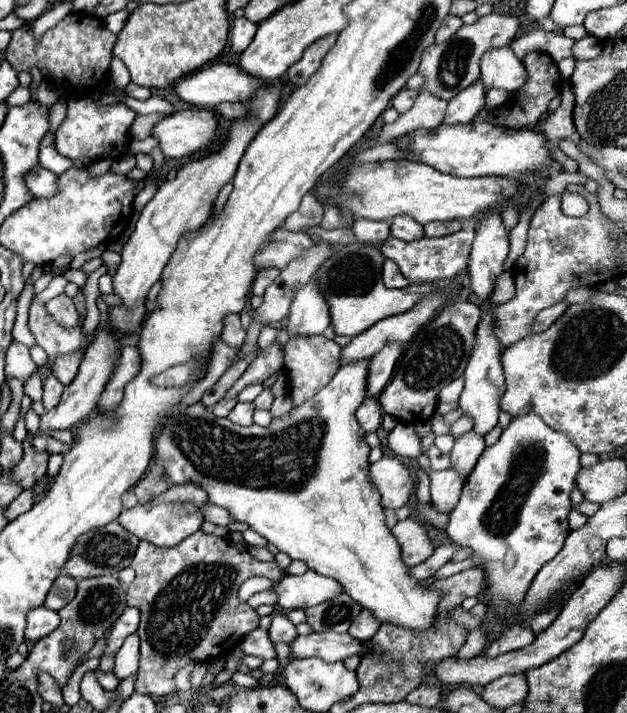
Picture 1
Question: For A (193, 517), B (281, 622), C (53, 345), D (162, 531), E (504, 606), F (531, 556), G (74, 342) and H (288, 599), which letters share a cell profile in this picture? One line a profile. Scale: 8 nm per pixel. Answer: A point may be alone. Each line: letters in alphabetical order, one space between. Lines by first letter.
A D
B
C G
E F
H

